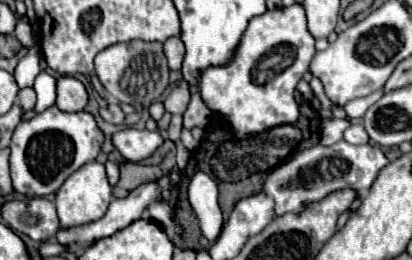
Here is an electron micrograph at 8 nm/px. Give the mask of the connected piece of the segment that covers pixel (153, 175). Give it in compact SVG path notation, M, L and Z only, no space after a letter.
M121 163L121 177L119 183L113 187L115 197L127 197L137 185L157 181L163 177L161 169L157 165L141 165L141 163Z

